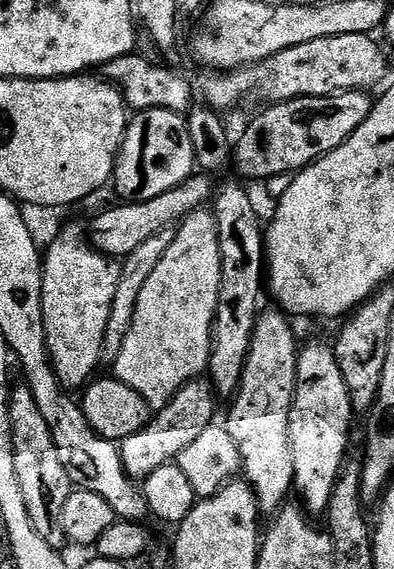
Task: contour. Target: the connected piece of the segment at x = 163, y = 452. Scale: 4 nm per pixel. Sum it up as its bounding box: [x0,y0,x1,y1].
[120,378,218,482]

